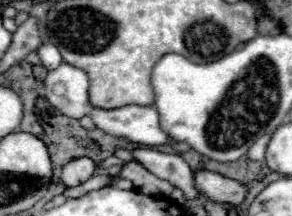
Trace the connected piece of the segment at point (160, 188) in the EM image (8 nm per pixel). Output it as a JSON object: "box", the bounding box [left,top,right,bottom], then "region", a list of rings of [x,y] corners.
{"box":[118,162,172,198],"region":[[[128,162],[126,166],[122,166],[122,170],[118,172],[120,178],[132,180],[134,188],[142,194],[148,196],[164,196],[168,198],[172,194],[172,184],[166,180],[160,180],[158,176],[154,176],[152,172],[148,172],[144,166],[140,166],[138,162]]]}

